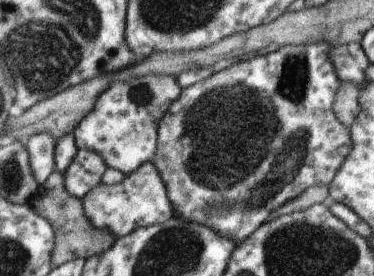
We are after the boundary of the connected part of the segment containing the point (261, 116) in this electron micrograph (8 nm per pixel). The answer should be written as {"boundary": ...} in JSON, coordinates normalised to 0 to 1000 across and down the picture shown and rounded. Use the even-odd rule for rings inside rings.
{"boundary":[[[869,149],[746,170],[733,192],[623,228],[615,243],[580,257],[548,290],[487,322],[479,355],[460,370],[449,406],[428,435],[425,525],[409,580],[404,580],[439,652],[447,710],[465,761],[463,786],[559,822],[596,859],[620,866],[628,888],[642,888],[703,808],[730,790],[727,775],[751,743],[799,710],[832,674],[877,678],[885,667],[890,641],[941,547],[936,460],[912,449],[888,395],[901,322],[909,315],[909,290],[888,214],[877,199],[885,181],[882,163]]]}

